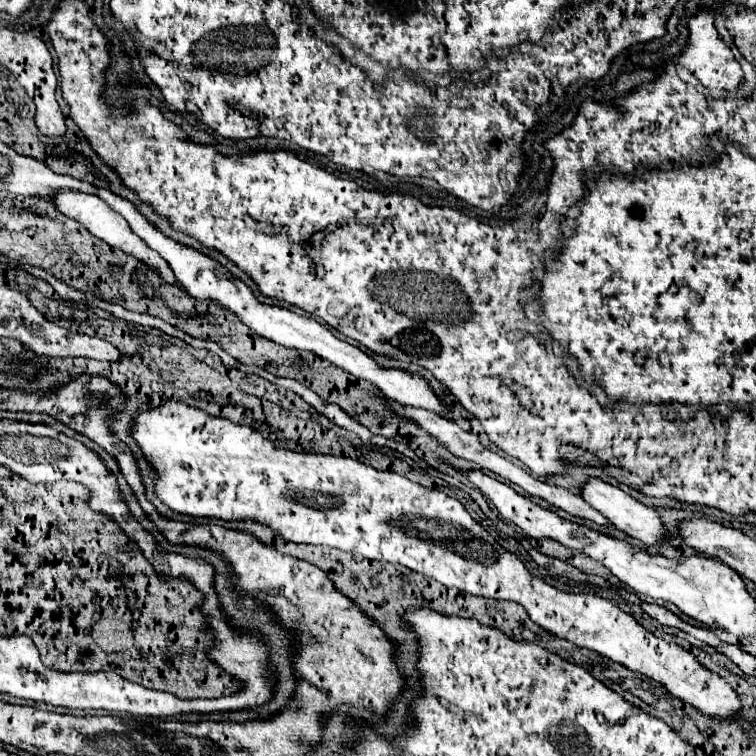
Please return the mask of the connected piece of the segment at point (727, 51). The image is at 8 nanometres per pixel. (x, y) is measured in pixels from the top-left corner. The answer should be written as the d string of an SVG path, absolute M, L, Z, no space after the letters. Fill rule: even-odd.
M700 12L698 15L694 15L690 21L688 21L688 43L686 43L686 49L684 49L684 55L680 59L680 63L684 67L690 67L700 83L704 87L720 87L720 89L734 89L742 83L744 79L744 73L742 73L742 67L738 65L738 61L734 59L734 53L732 49L720 39L718 31L715 28L715 14L713 12ZM712 75L712 77L710 77ZM716 75L716 77L714 77ZM712 79L712 81L710 81Z

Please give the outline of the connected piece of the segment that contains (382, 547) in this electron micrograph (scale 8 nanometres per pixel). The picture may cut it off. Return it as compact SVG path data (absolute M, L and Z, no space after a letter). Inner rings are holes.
M166 401L158 407L136 411L132 421L132 437L140 445L148 465L156 471L154 493L172 513L216 517L222 521L250 519L268 525L272 531L282 535L284 541L328 545L368 559L400 563L412 571L426 573L446 587L456 587L470 595L516 601L528 611L530 619L546 631L654 679L674 697L692 705L706 717L728 719L742 715L742 697L730 683L724 681L724 677L704 667L690 649L658 639L630 613L622 611L598 593L566 593L532 575L512 551L504 549L480 523L470 517L458 499L452 499L442 491L428 489L392 471L378 471L350 457L308 451L300 453L278 447L270 439L262 437L254 427L208 415L206 411L190 407L182 401Z

